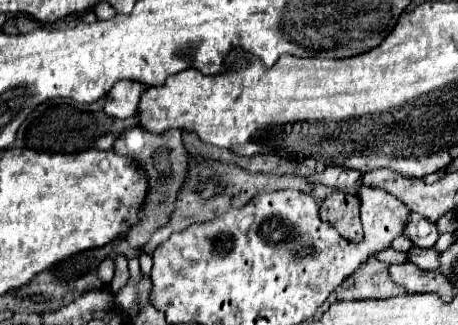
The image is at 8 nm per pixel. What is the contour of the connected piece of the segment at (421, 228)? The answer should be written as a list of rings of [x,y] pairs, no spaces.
[[[411,214],[405,222],[403,236],[407,236],[413,248],[431,248],[437,242],[437,226],[429,224],[423,216]]]

